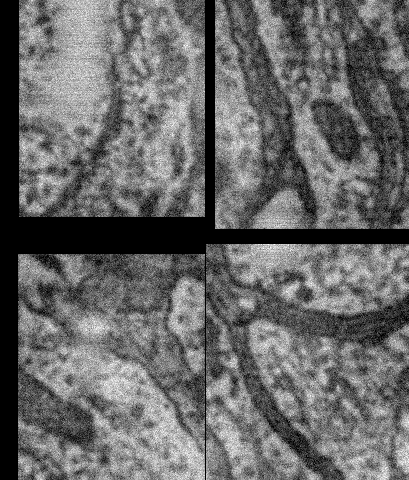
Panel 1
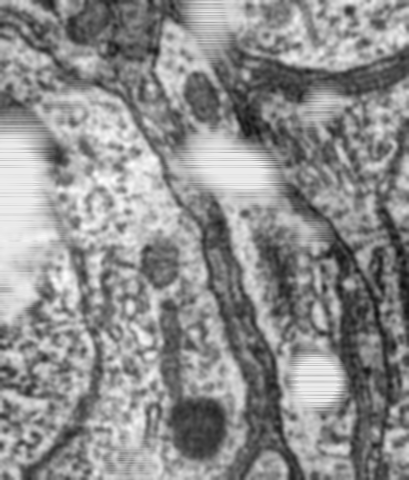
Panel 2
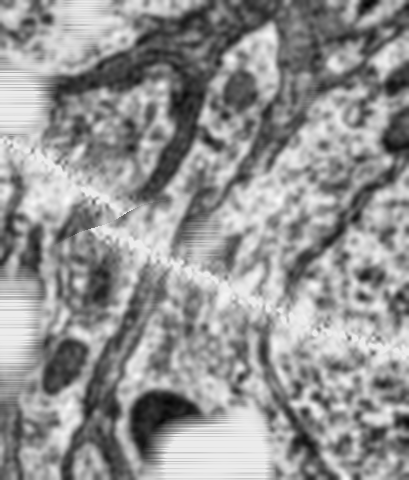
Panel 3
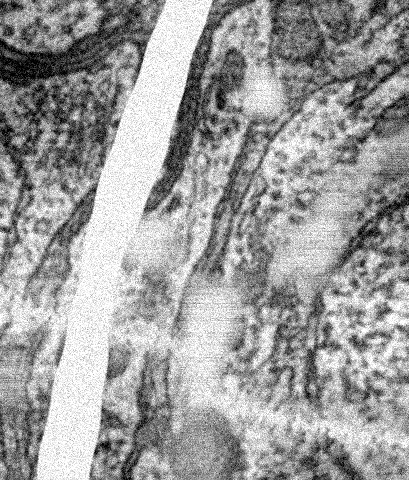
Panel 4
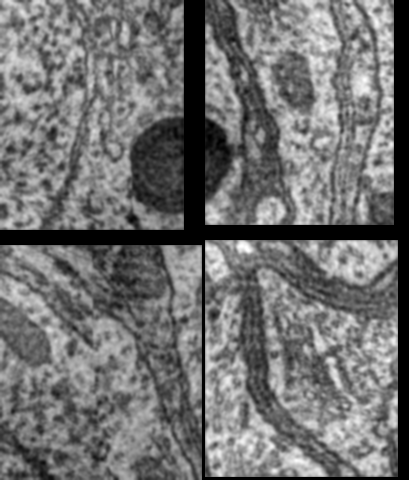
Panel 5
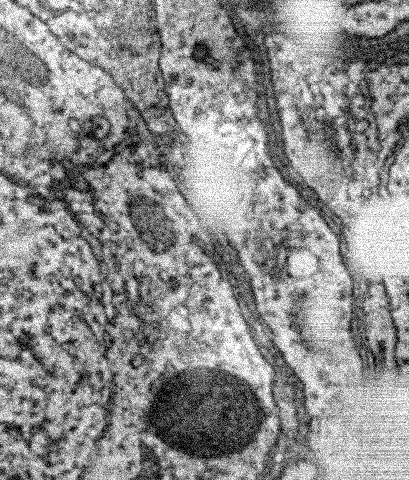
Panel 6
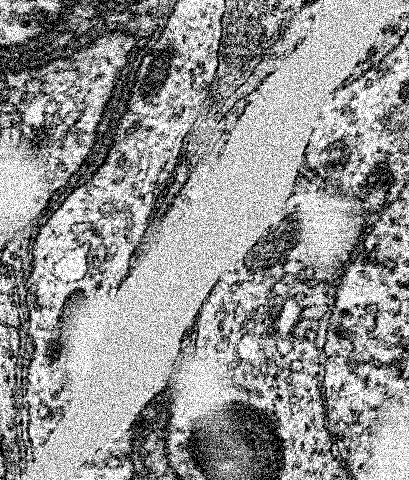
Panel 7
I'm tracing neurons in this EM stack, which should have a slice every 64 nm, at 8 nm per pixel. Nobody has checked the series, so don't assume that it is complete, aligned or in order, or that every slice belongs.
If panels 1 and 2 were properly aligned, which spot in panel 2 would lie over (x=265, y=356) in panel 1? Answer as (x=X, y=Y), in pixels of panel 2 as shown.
(x=264, y=122)

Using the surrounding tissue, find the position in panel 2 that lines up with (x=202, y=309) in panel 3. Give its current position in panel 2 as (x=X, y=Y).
(x=155, y=310)

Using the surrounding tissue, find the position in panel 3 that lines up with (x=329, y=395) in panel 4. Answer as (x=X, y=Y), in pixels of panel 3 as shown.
(x=284, y=378)

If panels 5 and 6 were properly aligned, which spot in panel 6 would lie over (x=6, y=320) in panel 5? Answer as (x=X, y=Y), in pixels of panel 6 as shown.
(x=8, y=50)

